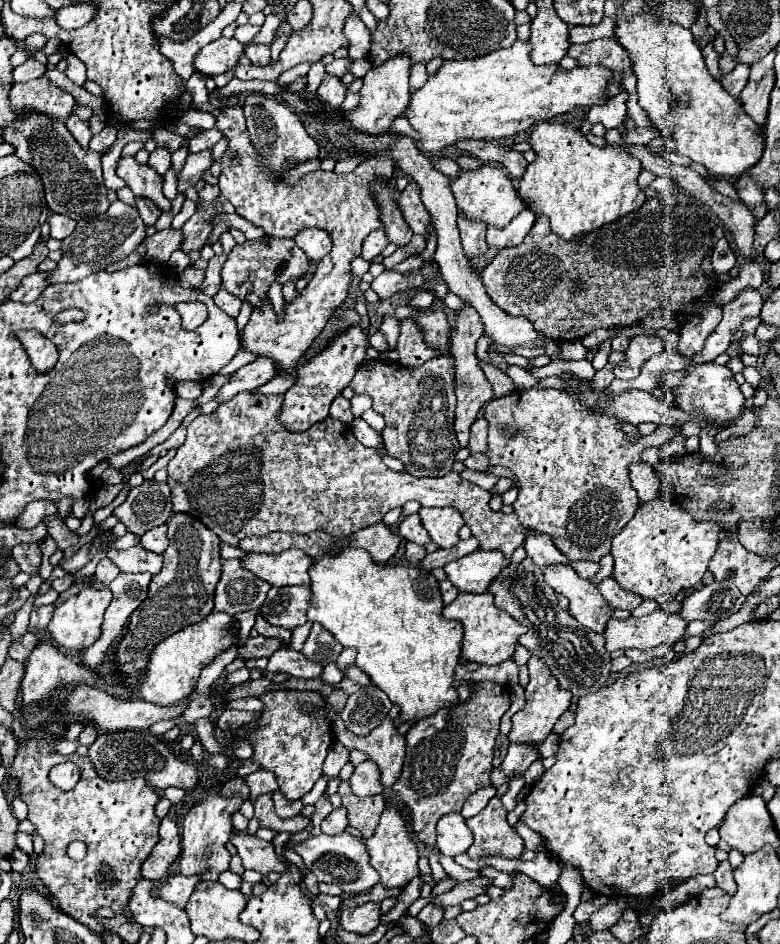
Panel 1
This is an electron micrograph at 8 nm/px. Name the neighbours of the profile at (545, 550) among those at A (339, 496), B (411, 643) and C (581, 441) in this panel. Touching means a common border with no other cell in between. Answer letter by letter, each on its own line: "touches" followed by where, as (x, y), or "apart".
A: touches (524, 537)
B: apart
C: touches (552, 542)

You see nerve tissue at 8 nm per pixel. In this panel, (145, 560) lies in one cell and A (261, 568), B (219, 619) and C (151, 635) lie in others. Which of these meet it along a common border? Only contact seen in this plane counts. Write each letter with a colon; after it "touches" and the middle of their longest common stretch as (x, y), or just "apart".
A: apart
B: apart
C: touches (161, 566)

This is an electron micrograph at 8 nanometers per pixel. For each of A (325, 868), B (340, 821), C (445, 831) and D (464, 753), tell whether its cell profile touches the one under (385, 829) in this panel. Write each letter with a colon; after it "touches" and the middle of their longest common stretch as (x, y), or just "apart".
A: touches (370, 863)
B: apart
C: apart
D: touches (413, 838)

